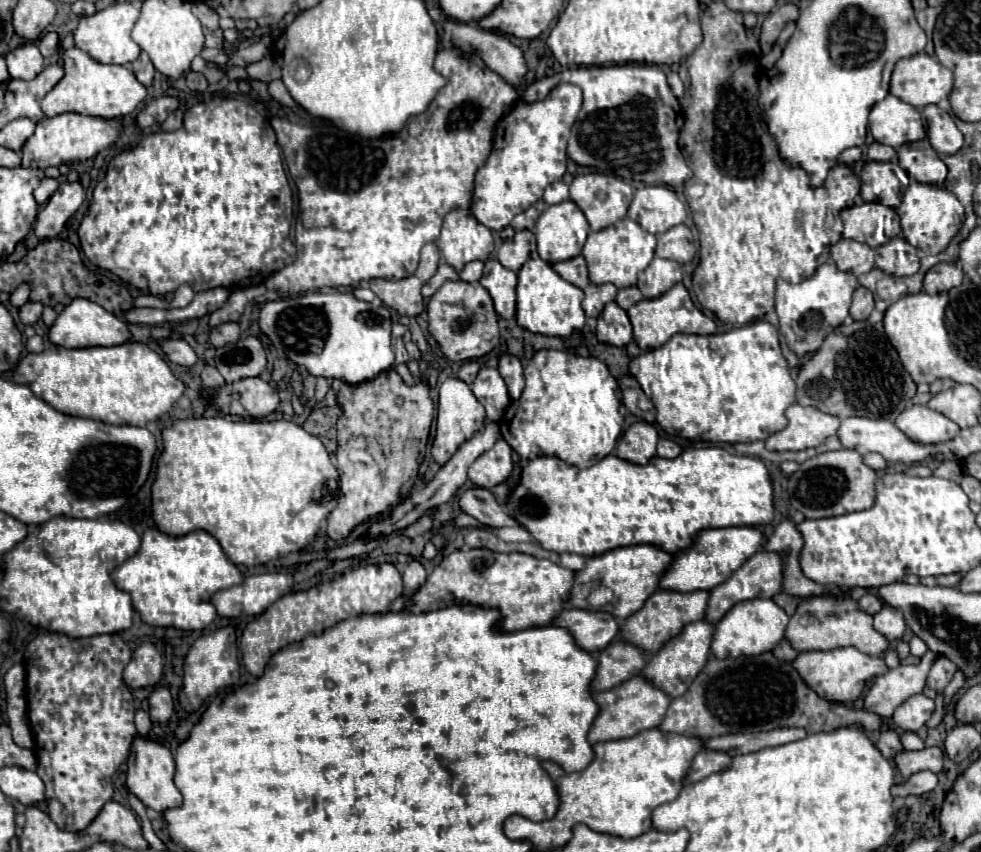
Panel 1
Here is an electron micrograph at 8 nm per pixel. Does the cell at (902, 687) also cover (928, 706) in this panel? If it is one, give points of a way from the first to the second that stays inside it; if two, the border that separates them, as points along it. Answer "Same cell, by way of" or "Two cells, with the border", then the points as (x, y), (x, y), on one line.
Two cells, with the border (891, 720), (898, 706), (901, 706), (902, 704), (904, 704), (904, 702), (907, 702), (908, 698), (911, 698), (916, 694), (922, 693)

